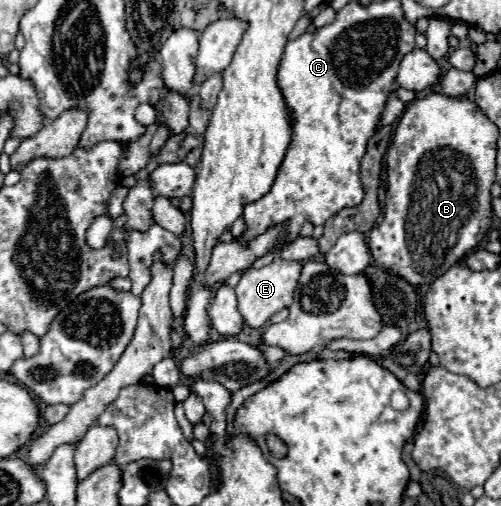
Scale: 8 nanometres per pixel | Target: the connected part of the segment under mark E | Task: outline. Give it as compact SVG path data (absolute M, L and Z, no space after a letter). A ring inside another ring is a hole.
M274 259L270 265L262 269L246 269L242 279L236 285L236 297L238 297L238 311L244 319L244 325L252 329L260 329L270 321L274 313L280 309L288 307L292 303L292 291L296 289L298 277L300 277L300 267L302 263L298 261L284 261L284 259Z

